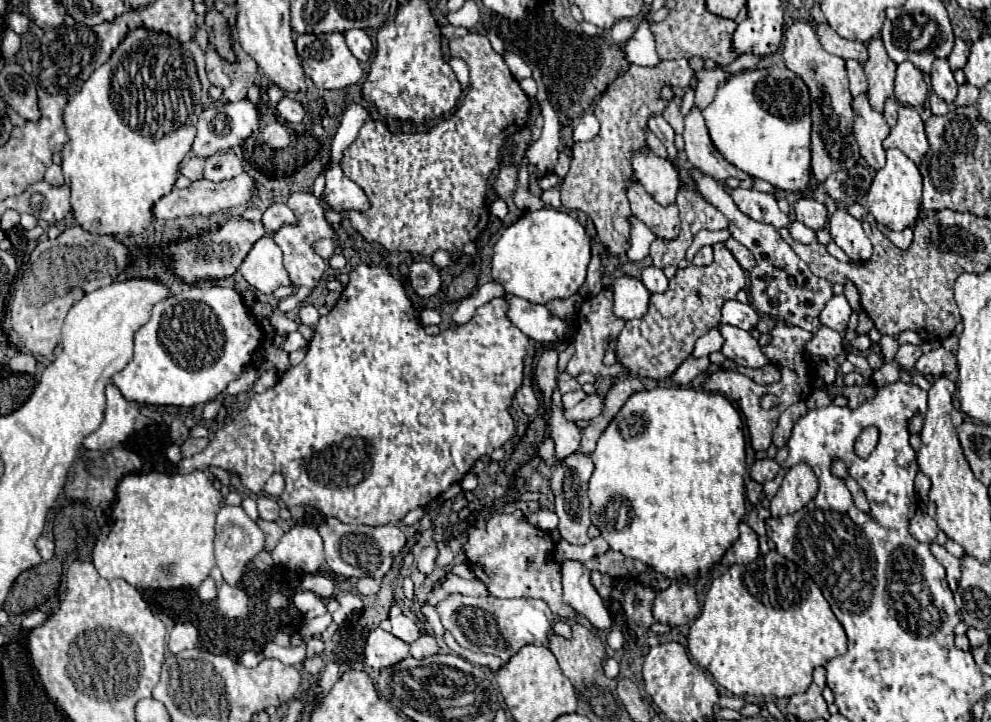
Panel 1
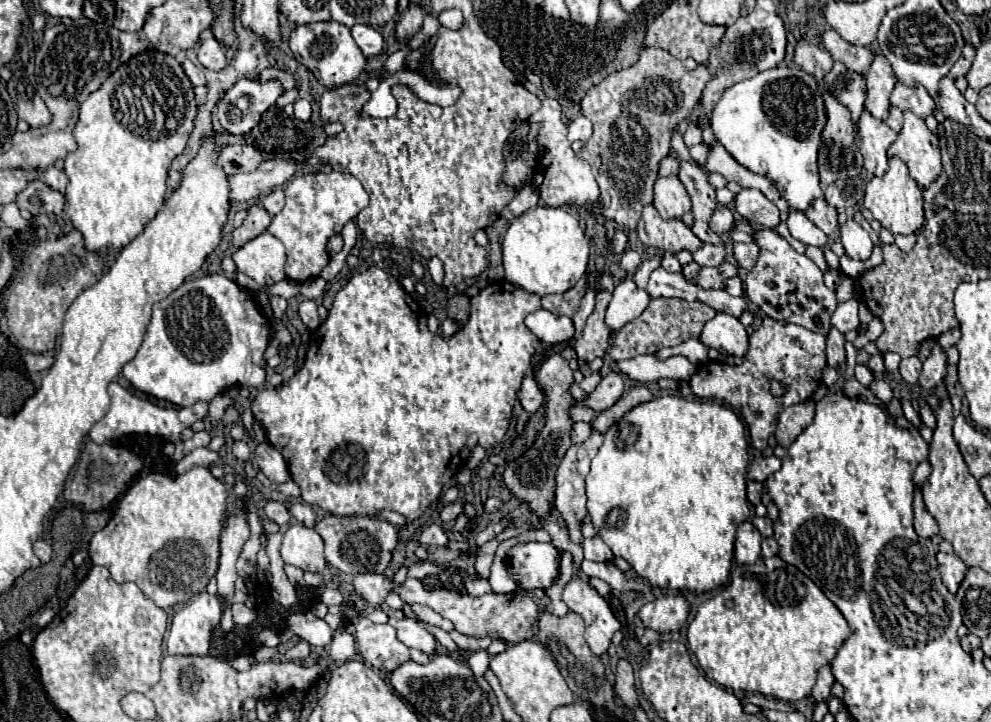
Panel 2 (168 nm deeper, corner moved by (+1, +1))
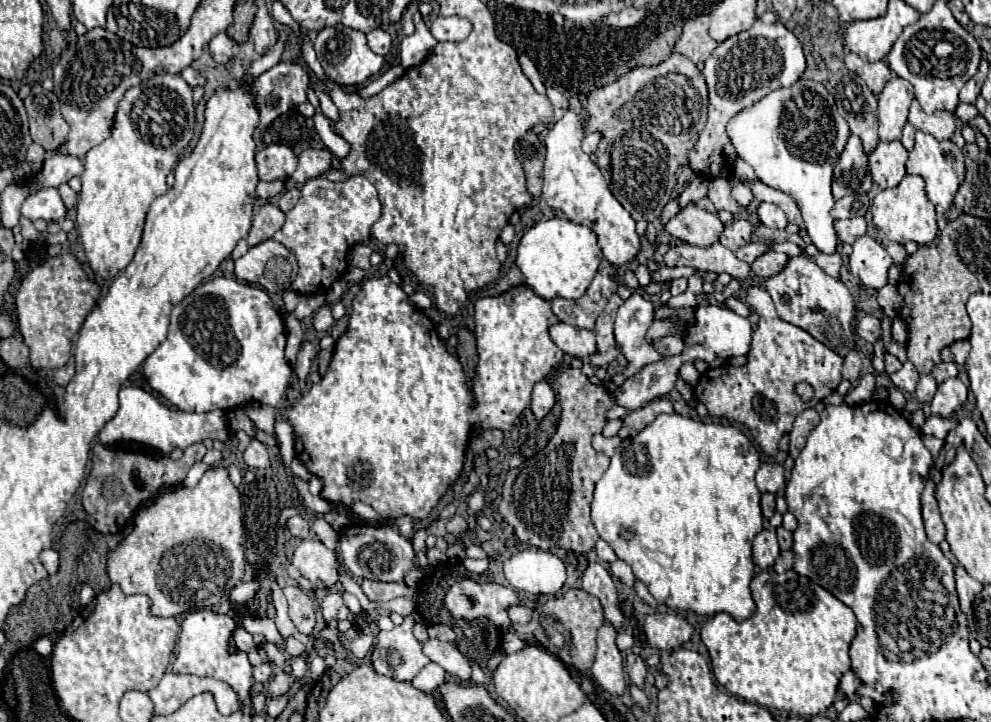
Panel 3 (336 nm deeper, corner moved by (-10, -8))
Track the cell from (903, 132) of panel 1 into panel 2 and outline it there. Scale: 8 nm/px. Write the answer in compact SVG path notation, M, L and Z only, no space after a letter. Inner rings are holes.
M904 112L904 126L898 140L888 148L888 156L898 156L910 170L910 176L924 190L942 172L938 136L928 130L924 120L912 112Z

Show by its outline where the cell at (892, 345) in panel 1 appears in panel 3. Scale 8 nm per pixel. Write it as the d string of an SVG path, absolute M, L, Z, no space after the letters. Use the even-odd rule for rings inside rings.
M905 361L903 367L901 367L897 373L891 375L893 385L895 385L897 389L901 389L901 391L907 391L907 393L913 393L913 391L915 391L917 379L919 379L919 373L917 373L917 369L915 369L909 361Z

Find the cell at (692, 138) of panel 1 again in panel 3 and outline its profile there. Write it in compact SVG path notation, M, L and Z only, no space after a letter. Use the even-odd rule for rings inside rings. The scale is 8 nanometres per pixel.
M753 179L753 181L747 183L747 185L749 185L749 189L751 189L751 193L753 193L753 197L755 197L757 201L767 201L767 203L779 205L779 207L783 209L783 213L787 215L789 223L795 223L799 229L805 229L805 223L803 223L803 219L801 219L801 213L799 213L795 201L793 201L787 193L783 193L783 191L779 191L779 189L773 189L773 187L761 183L759 179Z

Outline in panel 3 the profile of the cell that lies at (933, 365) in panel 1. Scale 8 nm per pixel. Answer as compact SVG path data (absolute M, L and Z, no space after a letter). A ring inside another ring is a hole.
M945 379L939 383L937 393L931 401L931 413L941 417L951 417L967 399L967 387L957 379Z

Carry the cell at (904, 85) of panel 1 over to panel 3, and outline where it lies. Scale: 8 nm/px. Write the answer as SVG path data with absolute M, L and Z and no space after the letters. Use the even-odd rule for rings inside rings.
M917 101L911 103L909 107L909 123L913 123L915 129L933 135L935 139L943 141L949 139L955 131L955 123L953 123L953 115L947 111L935 111L931 115L923 113L921 105Z

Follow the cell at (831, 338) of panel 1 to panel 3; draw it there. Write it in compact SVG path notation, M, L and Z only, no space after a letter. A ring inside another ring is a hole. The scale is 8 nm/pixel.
M851 351L847 353L843 363L843 379L855 383L859 379L859 373L861 373L861 357L857 355L857 351Z

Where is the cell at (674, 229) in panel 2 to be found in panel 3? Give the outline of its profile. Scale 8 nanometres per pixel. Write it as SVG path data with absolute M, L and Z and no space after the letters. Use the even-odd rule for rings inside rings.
M719 241L709 247L697 247L689 243L671 245L665 255L667 267L687 265L701 271L717 271L717 273L729 273L735 279L745 279L749 275L749 265L745 261L739 261L733 251L725 249Z

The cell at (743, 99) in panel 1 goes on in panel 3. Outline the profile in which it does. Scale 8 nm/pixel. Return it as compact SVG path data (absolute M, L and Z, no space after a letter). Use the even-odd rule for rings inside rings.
M801 77L791 87L771 91L755 105L741 109L735 115L727 123L727 135L737 155L755 169L759 181L773 189L781 189L795 199L811 243L819 247L821 253L835 253L837 233L829 213L833 209L831 175L833 165L847 143L849 125L839 115L835 99L825 85ZM795 139L803 143L797 143Z

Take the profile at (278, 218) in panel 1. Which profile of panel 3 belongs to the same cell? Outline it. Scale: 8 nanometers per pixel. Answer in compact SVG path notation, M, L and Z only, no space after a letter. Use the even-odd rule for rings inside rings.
M289 187L283 195L281 195L281 199L279 199L279 209L283 211L283 213L287 213L287 211L291 211L293 207L295 207L295 203L299 201L299 189L297 187Z

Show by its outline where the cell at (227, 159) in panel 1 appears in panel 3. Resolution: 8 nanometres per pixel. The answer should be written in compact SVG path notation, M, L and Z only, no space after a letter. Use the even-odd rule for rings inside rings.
M269 145L255 155L261 181L275 181L289 177L297 167L297 155L285 145Z

